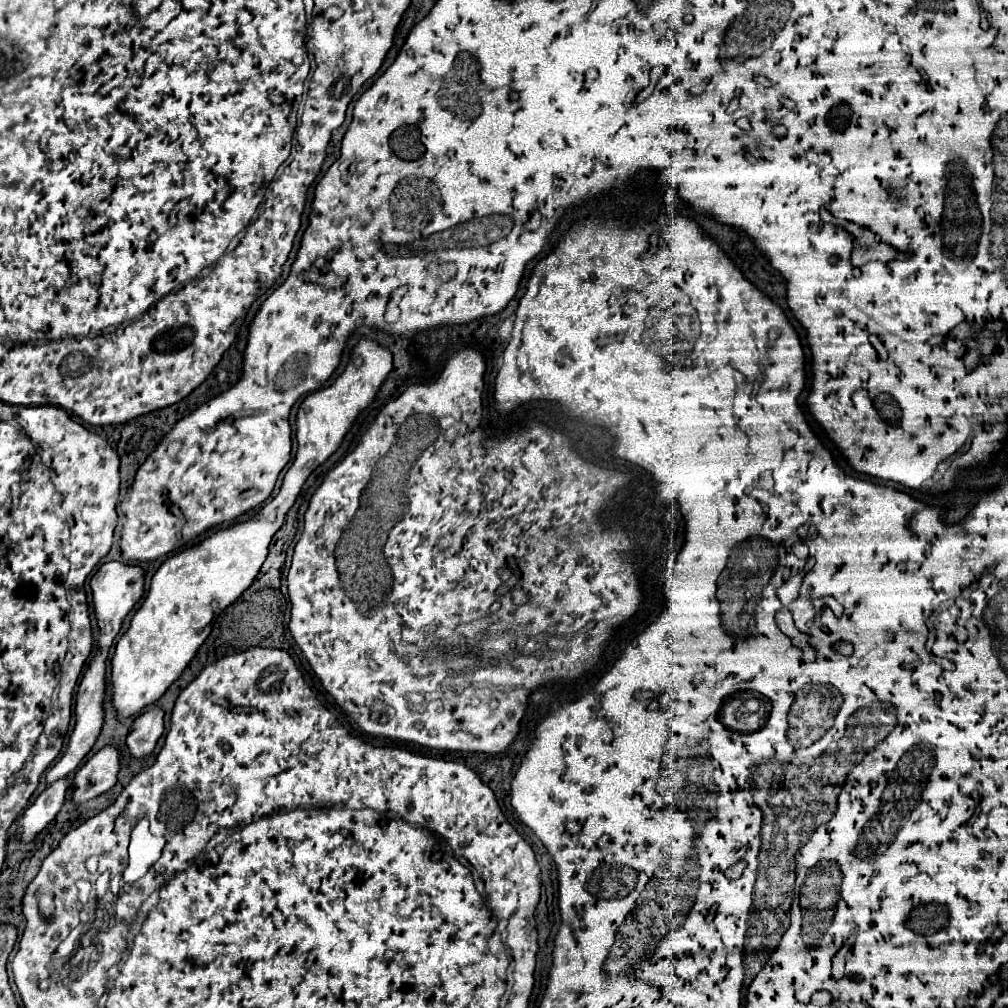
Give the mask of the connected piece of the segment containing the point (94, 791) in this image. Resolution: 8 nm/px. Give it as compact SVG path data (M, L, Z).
M114 745L102 747L96 755L92 755L74 777L74 793L72 799L76 803L84 803L94 799L106 791L110 791L120 773L120 755Z

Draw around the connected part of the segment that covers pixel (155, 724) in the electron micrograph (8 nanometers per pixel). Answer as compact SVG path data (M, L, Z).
M150 707L132 721L132 729L126 737L126 745L132 757L146 757L154 751L156 741L164 733L164 711Z

